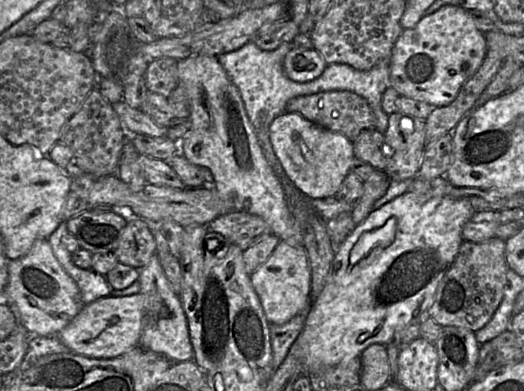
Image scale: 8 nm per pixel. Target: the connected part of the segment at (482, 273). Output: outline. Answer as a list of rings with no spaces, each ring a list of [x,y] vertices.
[[[492,237],[481,243],[464,240],[439,282],[427,315],[441,326],[462,327],[476,332],[488,323],[500,305],[508,268],[503,239]]]

